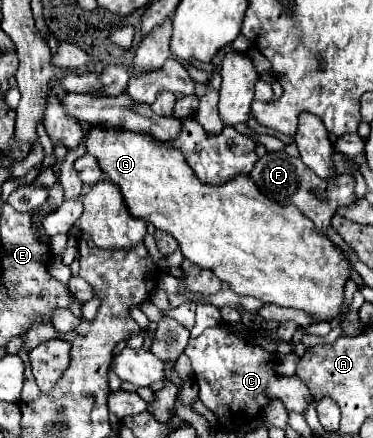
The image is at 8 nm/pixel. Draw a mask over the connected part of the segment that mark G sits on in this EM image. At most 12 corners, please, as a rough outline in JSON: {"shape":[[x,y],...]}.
{"shape":[[90,127],[128,213],[238,295],[340,313],[346,261],[248,175]]}

